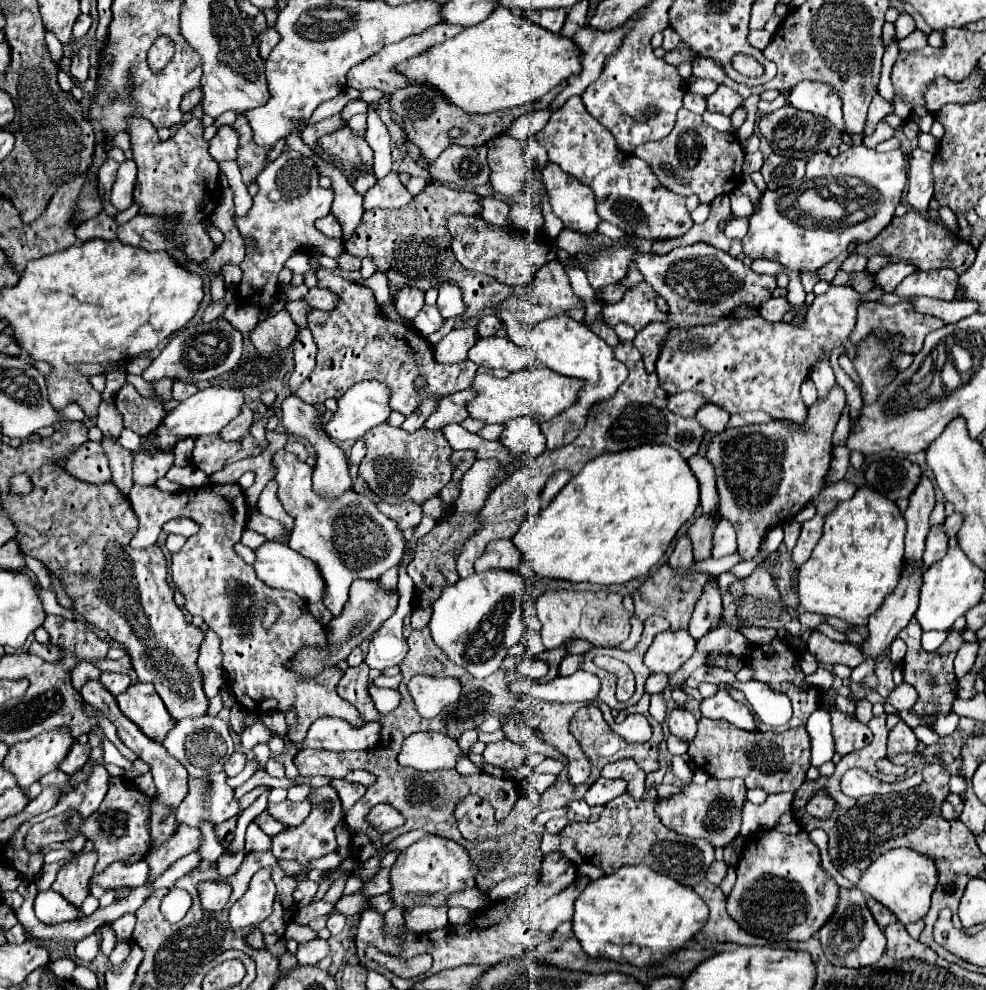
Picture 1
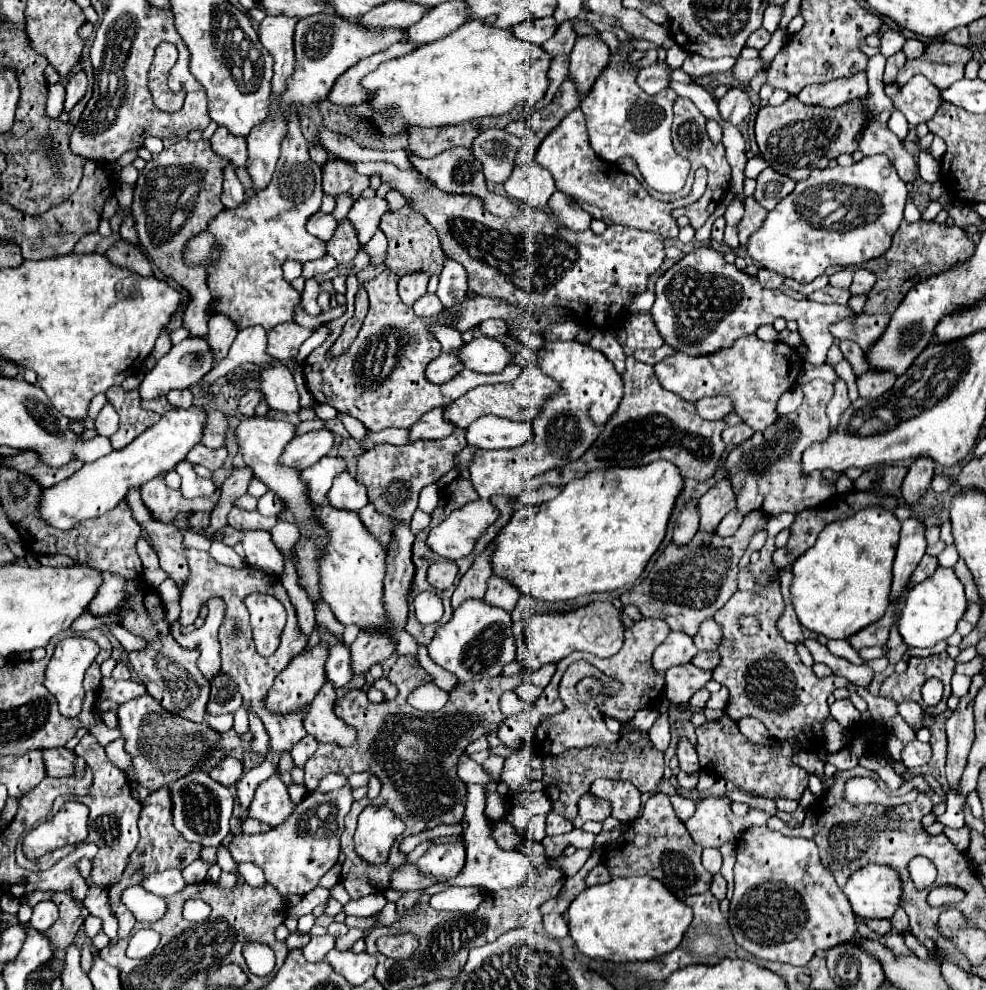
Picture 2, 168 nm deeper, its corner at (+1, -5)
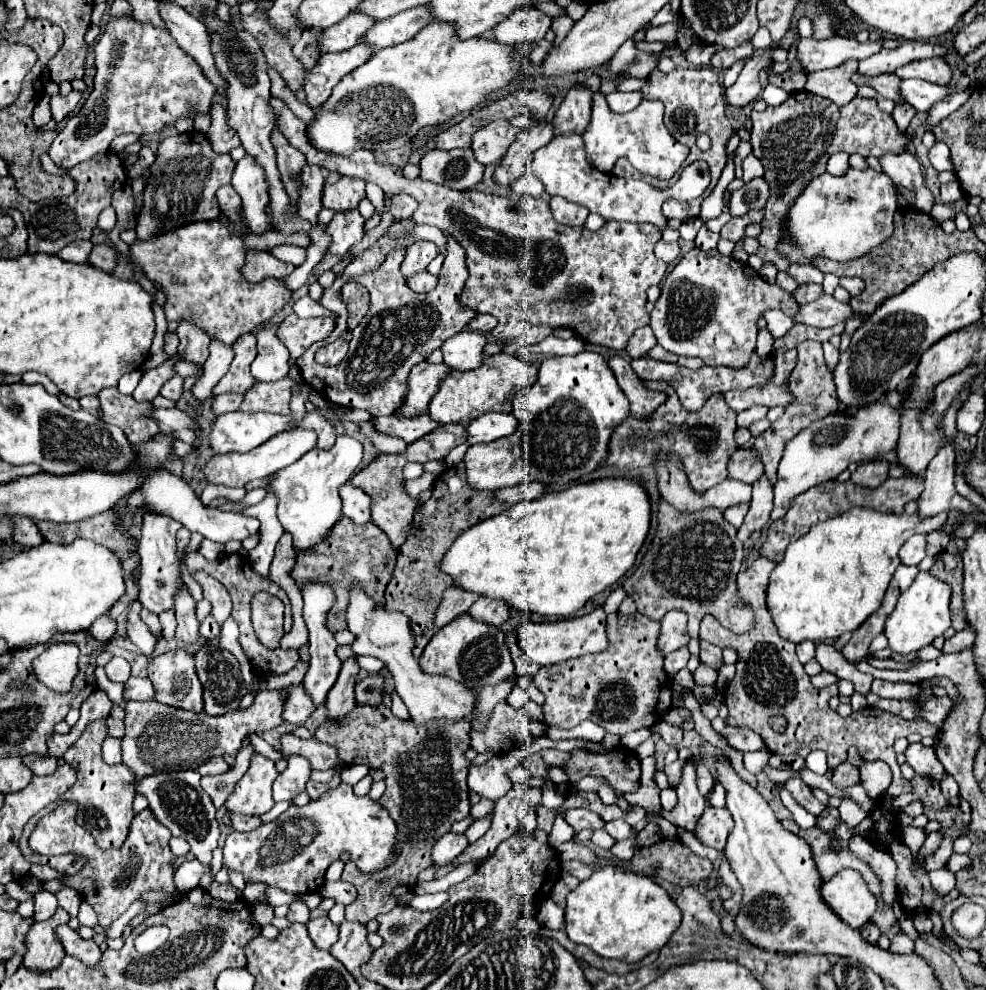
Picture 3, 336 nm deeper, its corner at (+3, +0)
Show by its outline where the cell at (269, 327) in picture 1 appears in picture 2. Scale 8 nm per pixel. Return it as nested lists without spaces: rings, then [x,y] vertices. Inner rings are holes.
[[[293,321],[281,323],[267,333],[267,353],[279,361],[287,361],[291,357],[297,357],[301,343],[311,333],[313,333],[311,329],[305,329]]]

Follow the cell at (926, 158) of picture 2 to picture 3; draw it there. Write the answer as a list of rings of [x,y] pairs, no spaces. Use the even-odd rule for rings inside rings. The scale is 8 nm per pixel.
[[[909,104],[895,106],[895,110],[893,110],[891,116],[893,116],[893,120],[897,122],[897,128],[901,130],[903,136],[907,136],[907,126],[909,126],[911,118],[915,116],[915,112],[917,112],[917,110],[913,110],[913,106],[909,106]]]

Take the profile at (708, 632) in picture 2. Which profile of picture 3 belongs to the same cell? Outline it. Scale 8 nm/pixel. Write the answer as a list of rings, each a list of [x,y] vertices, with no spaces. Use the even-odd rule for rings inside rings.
[[[701,640],[701,654],[699,654],[699,660],[705,662],[705,664],[709,664],[709,666],[713,666],[715,670],[721,668],[721,666],[719,666],[719,664],[721,664],[721,648],[717,648],[717,646],[713,646],[713,644]]]

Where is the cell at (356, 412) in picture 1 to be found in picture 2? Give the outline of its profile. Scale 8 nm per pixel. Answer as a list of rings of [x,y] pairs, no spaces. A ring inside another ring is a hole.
[[[329,429],[309,431],[293,437],[287,443],[283,455],[279,457],[279,463],[295,469],[305,469],[311,463],[317,463],[323,455],[327,455],[331,447],[333,447],[333,433],[329,433]]]

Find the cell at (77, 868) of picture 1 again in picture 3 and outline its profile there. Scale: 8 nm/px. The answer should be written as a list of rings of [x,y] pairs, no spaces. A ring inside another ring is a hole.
[[[57,908],[57,912],[49,920],[35,922],[33,930],[29,930],[23,966],[33,970],[51,970],[53,966],[59,966],[59,962],[65,956],[65,948],[61,946],[55,928],[67,922],[69,922],[69,914],[63,908]]]

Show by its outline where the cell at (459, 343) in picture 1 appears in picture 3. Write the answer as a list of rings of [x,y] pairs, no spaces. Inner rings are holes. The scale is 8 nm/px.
[[[421,362],[417,364],[411,374],[409,374],[409,398],[405,406],[401,408],[401,416],[417,416],[425,414],[429,408],[429,400],[433,394],[437,394],[439,384],[453,372],[447,364],[431,364],[431,362]]]

